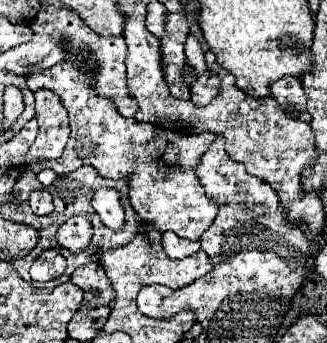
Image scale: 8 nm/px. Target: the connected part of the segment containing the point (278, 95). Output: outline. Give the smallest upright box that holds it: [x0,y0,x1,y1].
[271,77,311,122]

